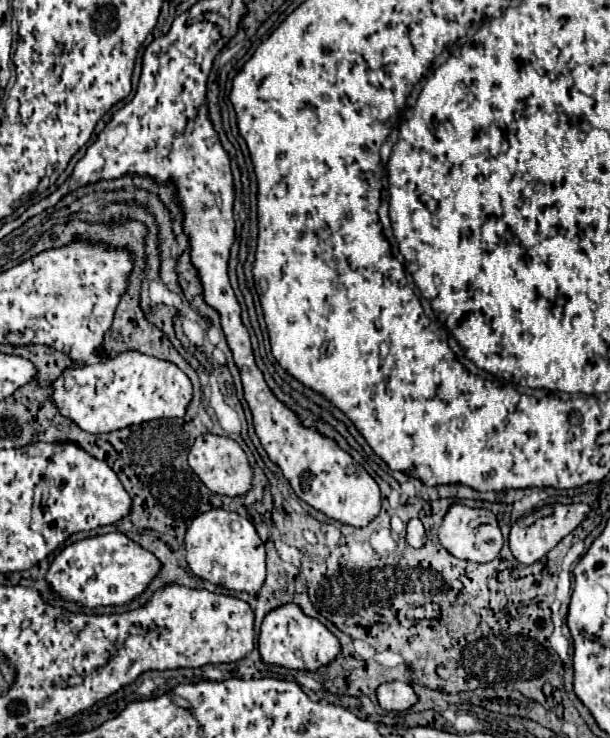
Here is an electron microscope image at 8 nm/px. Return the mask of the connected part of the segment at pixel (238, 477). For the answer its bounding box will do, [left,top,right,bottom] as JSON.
[188,435,252,495]

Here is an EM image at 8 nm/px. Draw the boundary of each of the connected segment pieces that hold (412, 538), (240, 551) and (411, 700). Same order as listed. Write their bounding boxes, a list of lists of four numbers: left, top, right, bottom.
[[406,519,428,549],[186,509,266,593],[378,681,418,711]]

